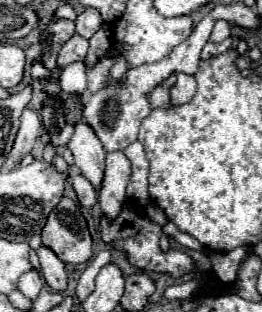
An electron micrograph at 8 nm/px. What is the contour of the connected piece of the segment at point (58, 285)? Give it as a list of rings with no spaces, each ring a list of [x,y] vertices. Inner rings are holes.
[[[40,247],[38,249],[38,257],[40,257],[42,275],[44,275],[46,283],[50,285],[50,289],[54,293],[62,293],[66,289],[66,285],[68,285],[64,263],[48,247]]]

